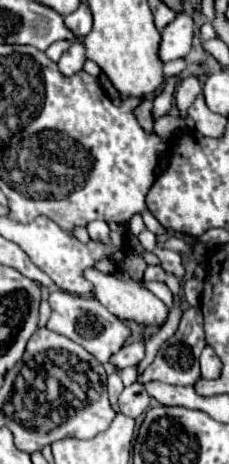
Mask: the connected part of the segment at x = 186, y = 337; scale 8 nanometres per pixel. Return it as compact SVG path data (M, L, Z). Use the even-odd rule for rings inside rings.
M190 307L182 313L180 319L180 327L178 331L162 343L154 363L140 375L140 383L148 383L148 381L164 381L170 385L194 385L196 379L200 379L200 365L198 365L198 357L202 353L202 349L206 347L204 341L204 329L202 329L202 315L198 307Z

